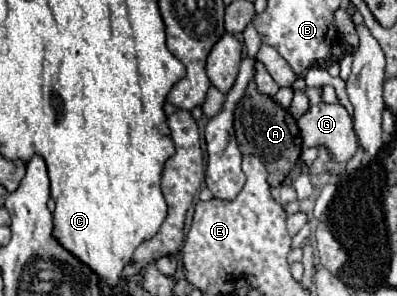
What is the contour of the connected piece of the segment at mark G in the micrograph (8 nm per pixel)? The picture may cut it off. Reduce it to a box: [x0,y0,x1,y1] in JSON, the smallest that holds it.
[297,87,359,161]

